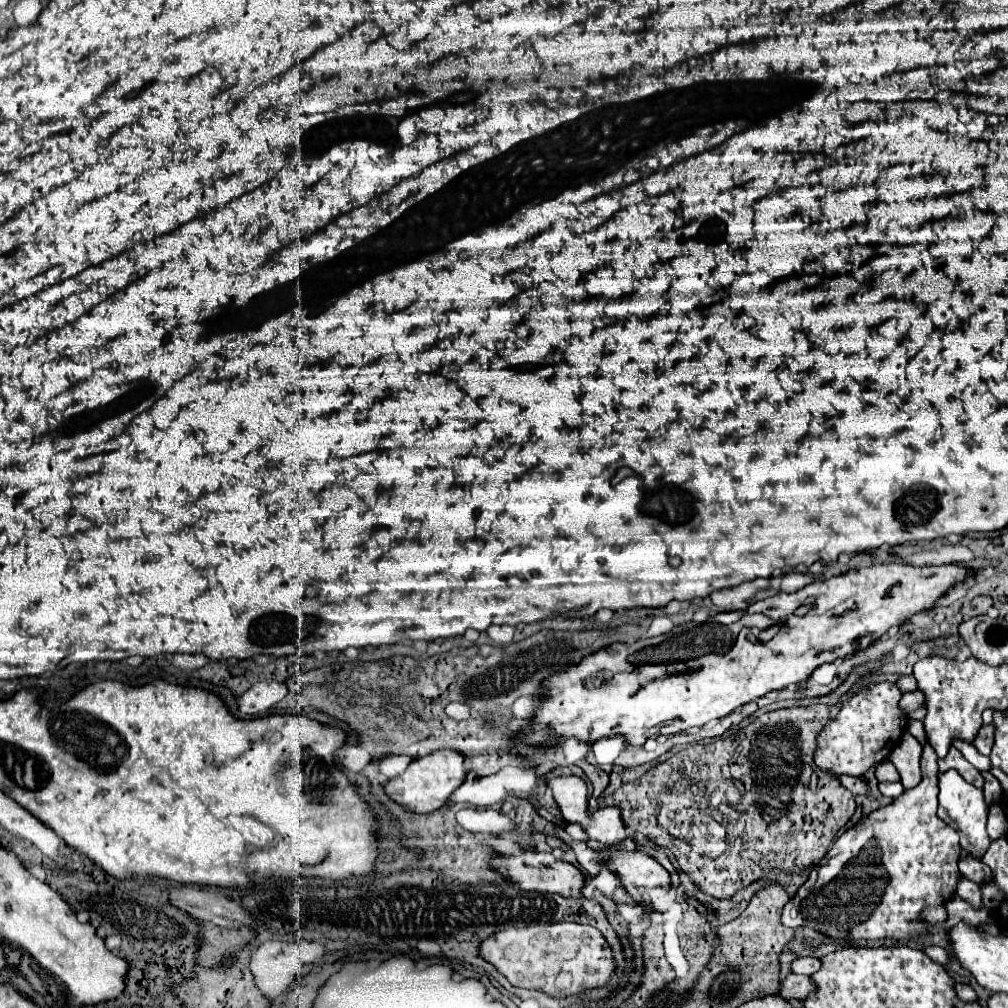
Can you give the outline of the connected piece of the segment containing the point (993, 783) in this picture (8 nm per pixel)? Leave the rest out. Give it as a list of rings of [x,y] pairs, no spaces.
[[[983,771],[983,777],[985,777],[983,793],[985,793],[985,801],[987,801],[987,805],[993,805],[993,803],[1001,801],[1001,795],[1003,795],[1001,783],[999,783],[999,781],[989,773],[989,771]]]

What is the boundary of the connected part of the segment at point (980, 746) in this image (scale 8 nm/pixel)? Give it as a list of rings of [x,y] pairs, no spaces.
[[[993,723],[989,725],[983,725],[977,733],[977,737],[973,739],[973,747],[981,753],[981,755],[989,755],[991,753],[991,745],[993,745],[993,733],[995,733],[995,727]]]

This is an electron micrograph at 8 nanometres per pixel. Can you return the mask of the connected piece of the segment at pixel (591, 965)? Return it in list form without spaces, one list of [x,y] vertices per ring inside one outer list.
[[[559,921],[559,923],[539,923],[539,925],[529,925],[529,927],[511,927],[503,929],[499,933],[493,933],[479,945],[479,955],[487,959],[501,975],[507,977],[507,981],[513,987],[521,989],[537,989],[543,991],[549,997],[569,997],[569,995],[579,995],[587,989],[597,989],[605,987],[615,971],[617,963],[613,957],[613,951],[603,937],[603,933],[593,927],[593,925],[583,925],[583,923],[571,923],[571,921]]]

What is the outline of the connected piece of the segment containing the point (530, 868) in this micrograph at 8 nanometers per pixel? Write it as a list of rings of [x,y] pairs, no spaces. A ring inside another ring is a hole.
[[[525,851],[519,857],[497,857],[491,863],[495,869],[499,869],[499,873],[517,883],[519,889],[523,891],[539,891],[539,893],[557,893],[561,897],[583,897],[581,889],[585,885],[585,875],[571,863],[559,861],[555,859],[551,853],[533,853],[533,851]]]

